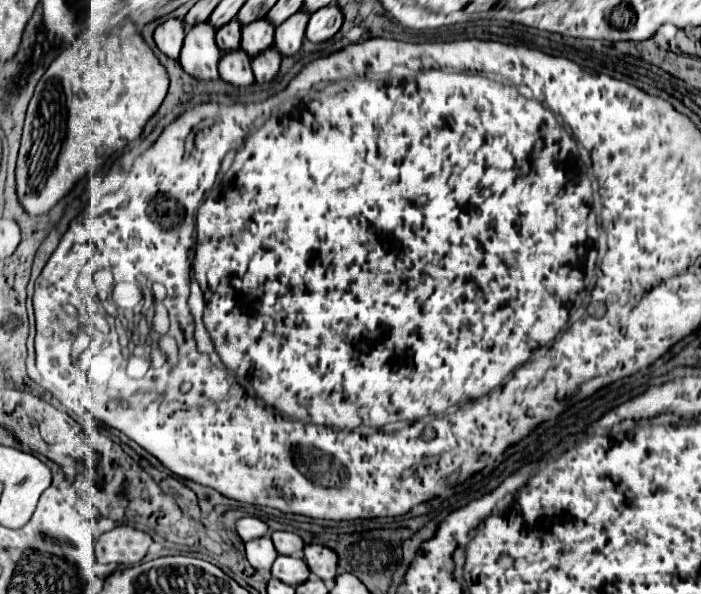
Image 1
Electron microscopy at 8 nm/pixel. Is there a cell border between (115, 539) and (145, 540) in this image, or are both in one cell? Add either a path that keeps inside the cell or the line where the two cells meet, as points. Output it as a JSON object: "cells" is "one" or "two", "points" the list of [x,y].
{"cells":"one","points":[[127,533]]}

